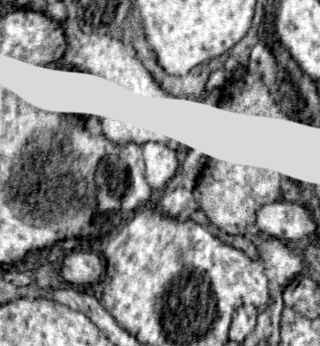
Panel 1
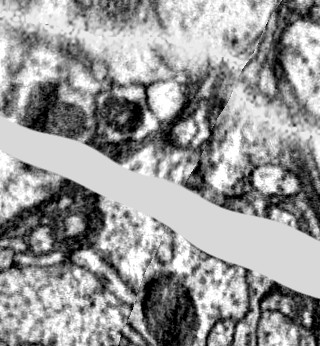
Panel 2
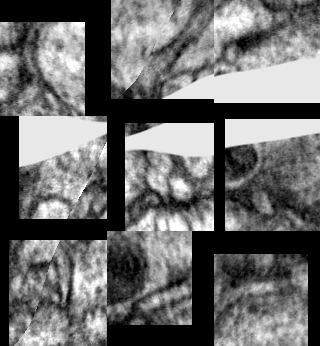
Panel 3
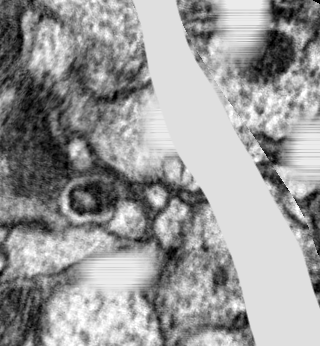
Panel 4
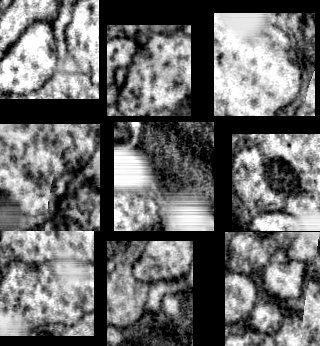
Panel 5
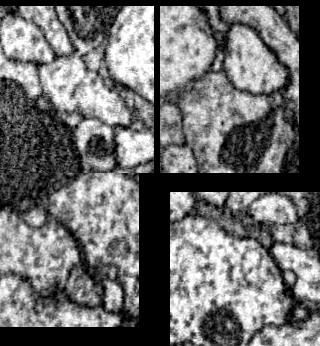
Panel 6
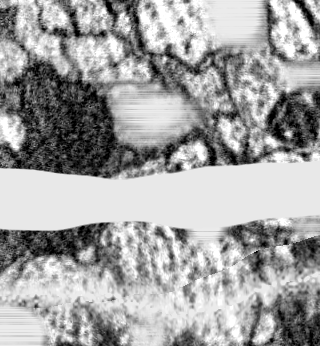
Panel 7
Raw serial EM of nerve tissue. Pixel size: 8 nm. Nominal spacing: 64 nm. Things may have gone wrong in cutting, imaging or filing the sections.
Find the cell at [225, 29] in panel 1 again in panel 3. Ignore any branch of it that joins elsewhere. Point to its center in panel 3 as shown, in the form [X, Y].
[122, 29]

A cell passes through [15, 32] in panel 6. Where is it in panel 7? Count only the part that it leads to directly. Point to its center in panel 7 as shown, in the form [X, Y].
[54, 17]

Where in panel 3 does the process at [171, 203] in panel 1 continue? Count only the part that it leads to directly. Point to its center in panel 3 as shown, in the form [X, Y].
[182, 191]

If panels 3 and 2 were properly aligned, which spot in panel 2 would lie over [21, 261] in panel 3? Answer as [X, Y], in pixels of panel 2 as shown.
[292, 191]

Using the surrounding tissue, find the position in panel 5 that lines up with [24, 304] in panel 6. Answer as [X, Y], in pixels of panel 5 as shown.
[52, 293]

